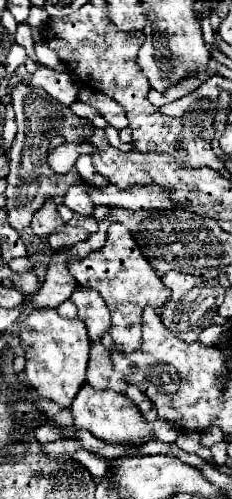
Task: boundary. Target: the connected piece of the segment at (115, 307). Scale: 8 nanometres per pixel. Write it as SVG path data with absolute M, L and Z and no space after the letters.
M115 223L109 227L107 243L99 251L91 251L81 261L71 261L69 271L77 279L81 287L97 289L99 295L105 299L109 311L111 311L111 337L115 345L127 355L139 349L141 345L141 313L149 305L153 309L163 307L171 291L163 285L157 271L149 265L149 261L143 257L139 245L135 243L133 235L127 231L127 227Z

